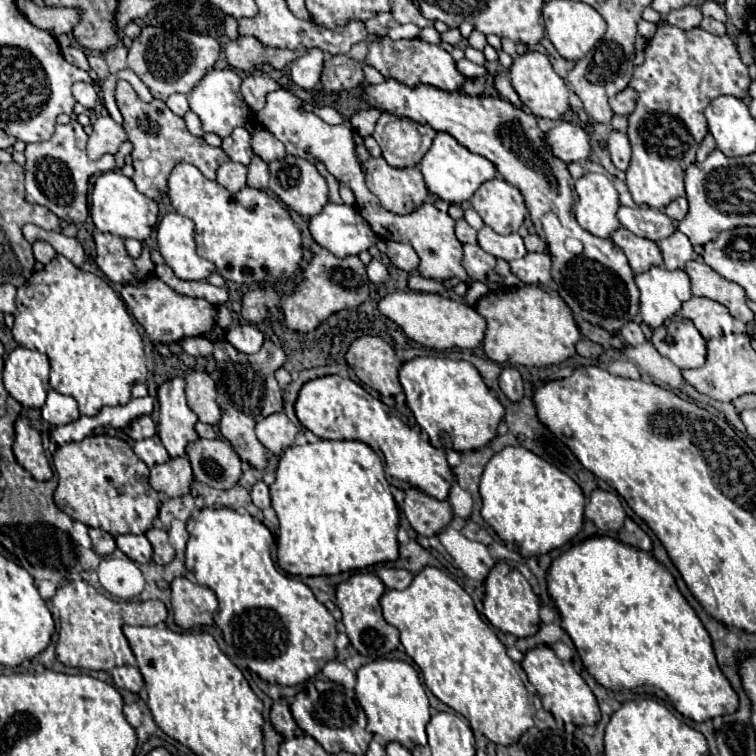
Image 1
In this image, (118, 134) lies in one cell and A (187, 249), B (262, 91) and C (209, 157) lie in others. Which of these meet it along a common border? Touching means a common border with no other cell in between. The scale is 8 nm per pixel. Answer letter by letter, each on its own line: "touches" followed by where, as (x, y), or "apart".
A: apart
B: apart
C: touches (125, 131)

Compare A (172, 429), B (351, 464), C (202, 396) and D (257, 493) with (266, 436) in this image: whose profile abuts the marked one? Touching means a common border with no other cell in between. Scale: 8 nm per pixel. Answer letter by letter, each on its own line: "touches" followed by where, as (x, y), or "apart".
A: apart
B: touches (285, 449)
C: apart
D: apart

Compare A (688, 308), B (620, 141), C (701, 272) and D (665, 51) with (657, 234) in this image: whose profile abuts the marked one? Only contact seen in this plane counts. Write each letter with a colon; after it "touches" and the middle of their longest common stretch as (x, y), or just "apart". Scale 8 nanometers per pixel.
A: apart
B: apart
C: apart
D: touches (649, 207)

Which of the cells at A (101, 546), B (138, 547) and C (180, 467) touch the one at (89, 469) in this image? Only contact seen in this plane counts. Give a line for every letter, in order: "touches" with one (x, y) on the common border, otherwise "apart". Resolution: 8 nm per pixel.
A: touches (104, 530)
B: touches (130, 533)
C: touches (151, 485)

